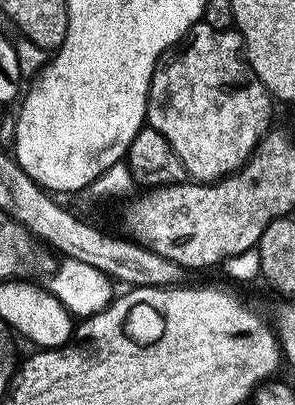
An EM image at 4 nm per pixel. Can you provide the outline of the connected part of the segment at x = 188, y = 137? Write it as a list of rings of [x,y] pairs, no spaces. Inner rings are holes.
[[[204,22],[187,33],[180,42],[166,52],[153,75],[149,91],[148,127],[154,128],[171,146],[180,167],[190,172],[199,184],[216,184],[235,172],[240,172],[261,145],[261,139],[269,133],[273,120],[275,101],[272,94],[259,82],[245,51],[240,32],[220,32]]]

